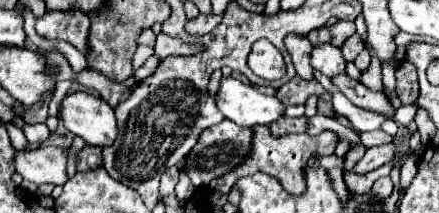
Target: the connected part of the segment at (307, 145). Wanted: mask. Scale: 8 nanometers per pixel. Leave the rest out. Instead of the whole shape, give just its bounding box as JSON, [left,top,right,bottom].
[209,125,339,195]

